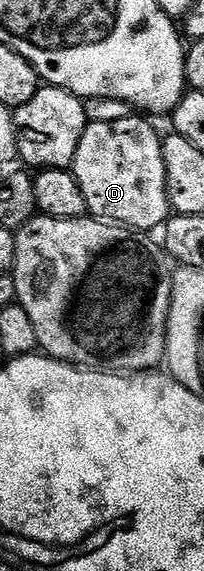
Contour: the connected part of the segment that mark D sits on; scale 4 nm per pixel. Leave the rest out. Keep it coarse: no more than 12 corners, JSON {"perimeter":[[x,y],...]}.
{"perimeter":[[148,120],[89,122],[70,173],[91,217],[137,232],[170,217]]}

